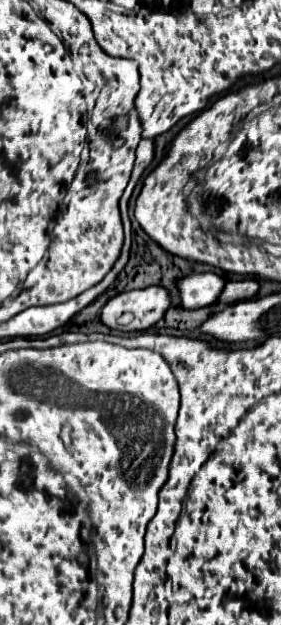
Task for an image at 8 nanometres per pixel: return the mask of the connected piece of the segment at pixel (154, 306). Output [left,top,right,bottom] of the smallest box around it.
[101,285,171,331]

